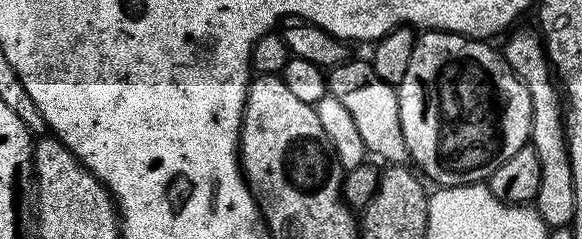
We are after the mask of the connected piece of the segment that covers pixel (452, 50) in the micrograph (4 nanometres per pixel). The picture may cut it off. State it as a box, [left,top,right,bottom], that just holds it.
[396,30,532,188]

